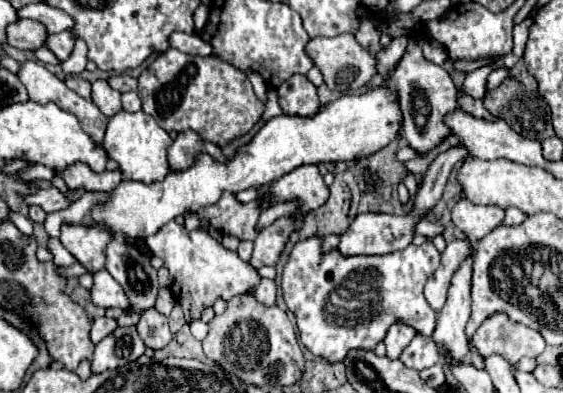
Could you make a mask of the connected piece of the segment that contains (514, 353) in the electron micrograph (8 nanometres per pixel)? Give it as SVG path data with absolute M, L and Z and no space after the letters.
M495 313L483 321L483 325L471 337L471 345L481 357L503 353L503 357L517 365L517 361L525 355L537 357L545 349L545 339L539 331L509 321L505 313Z

